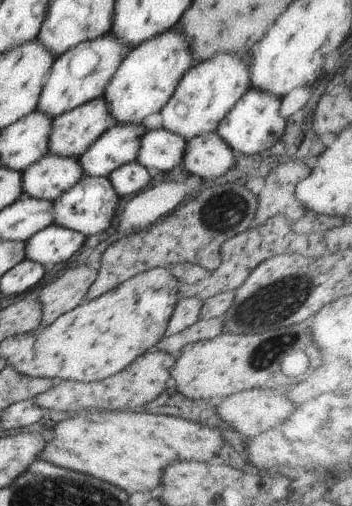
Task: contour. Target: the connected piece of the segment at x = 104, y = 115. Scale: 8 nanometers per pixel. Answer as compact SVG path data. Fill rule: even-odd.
M102 97L83 104L52 120L47 154L80 158L113 124Z

